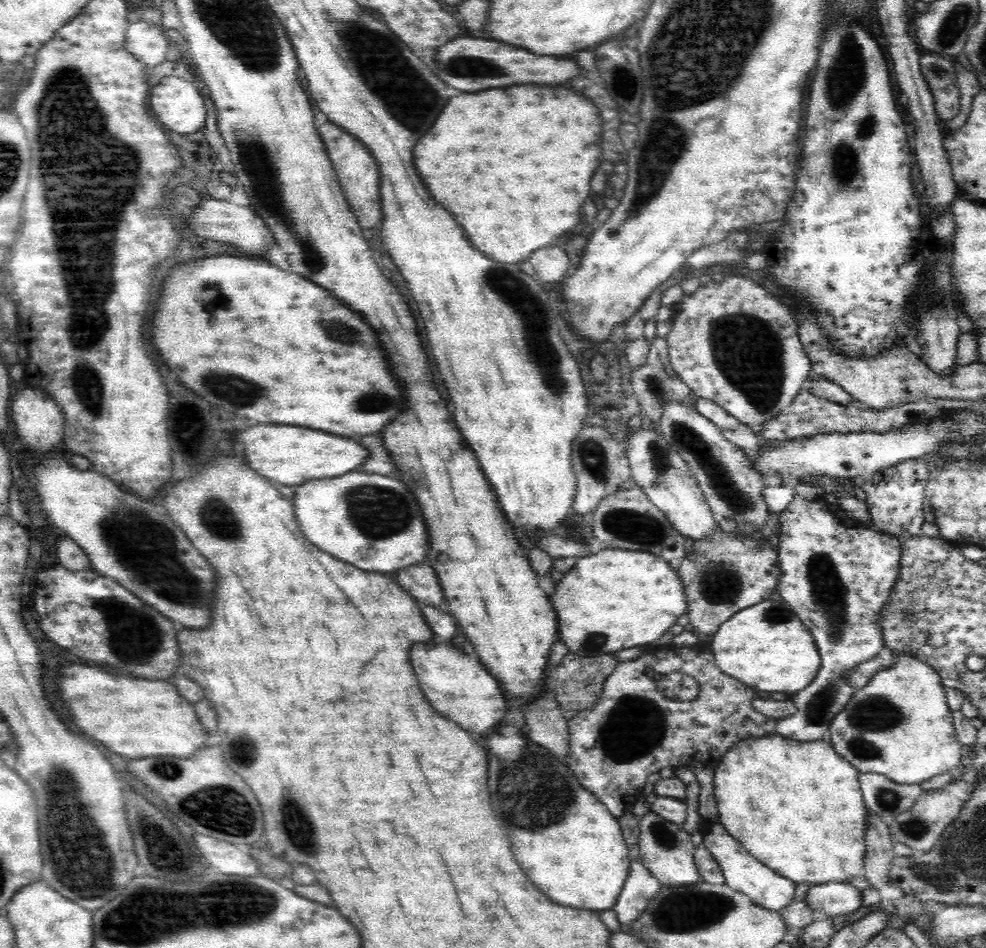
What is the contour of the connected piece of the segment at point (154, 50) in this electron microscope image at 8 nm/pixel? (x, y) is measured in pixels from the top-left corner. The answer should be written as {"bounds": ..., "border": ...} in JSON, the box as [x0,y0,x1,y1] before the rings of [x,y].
{"bounds":[124,21,170,68],"border":[[[138,21],[125,31],[124,49],[138,61],[144,61],[148,68],[161,65],[170,52],[170,40],[164,27],[158,23]]]}

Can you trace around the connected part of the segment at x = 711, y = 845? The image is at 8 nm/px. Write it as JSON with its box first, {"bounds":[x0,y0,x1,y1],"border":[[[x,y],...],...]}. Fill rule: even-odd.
{"bounds":[702,822,797,911],"border":[[[721,822],[709,823],[702,830],[703,843],[722,869],[725,884],[752,904],[766,907],[768,910],[779,911],[790,905],[795,896],[797,883],[788,880],[784,875],[768,868],[765,864],[756,860],[730,833]]]}

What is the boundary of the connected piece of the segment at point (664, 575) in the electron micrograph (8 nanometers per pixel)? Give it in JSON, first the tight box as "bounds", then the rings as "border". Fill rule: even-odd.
{"bounds":[552,550,688,657],"border":[[[602,550],[598,554],[578,558],[578,564],[558,584],[552,606],[556,609],[558,638],[568,646],[570,654],[593,657],[610,654],[623,649],[648,646],[664,636],[678,616],[686,614],[688,602],[684,602],[684,586],[676,578],[676,564],[671,564],[662,555],[638,550]]]}

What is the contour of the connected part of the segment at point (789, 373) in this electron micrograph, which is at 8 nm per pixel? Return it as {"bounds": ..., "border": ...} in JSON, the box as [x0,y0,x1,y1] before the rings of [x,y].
{"bounds":[665,274,811,442],"border":[[[732,274],[732,276],[726,275],[723,279],[713,279],[713,281],[708,282],[705,286],[699,285],[694,293],[684,295],[680,302],[671,306],[675,311],[675,315],[672,321],[672,330],[665,336],[668,343],[669,361],[672,365],[673,372],[682,379],[682,382],[688,386],[692,394],[704,400],[715,402],[718,406],[724,408],[728,414],[738,419],[738,421],[747,424],[759,442],[768,442],[766,437],[762,437],[762,426],[764,426],[766,422],[776,418],[776,416],[779,416],[780,412],[787,406],[790,406],[790,403],[798,396],[804,382],[806,382],[810,376],[811,359],[808,358],[802,343],[798,340],[798,322],[794,320],[794,316],[792,316],[788,305],[782,304],[780,300],[776,300],[766,288],[763,288],[761,285],[758,286],[758,284],[750,280],[750,278]]]}

